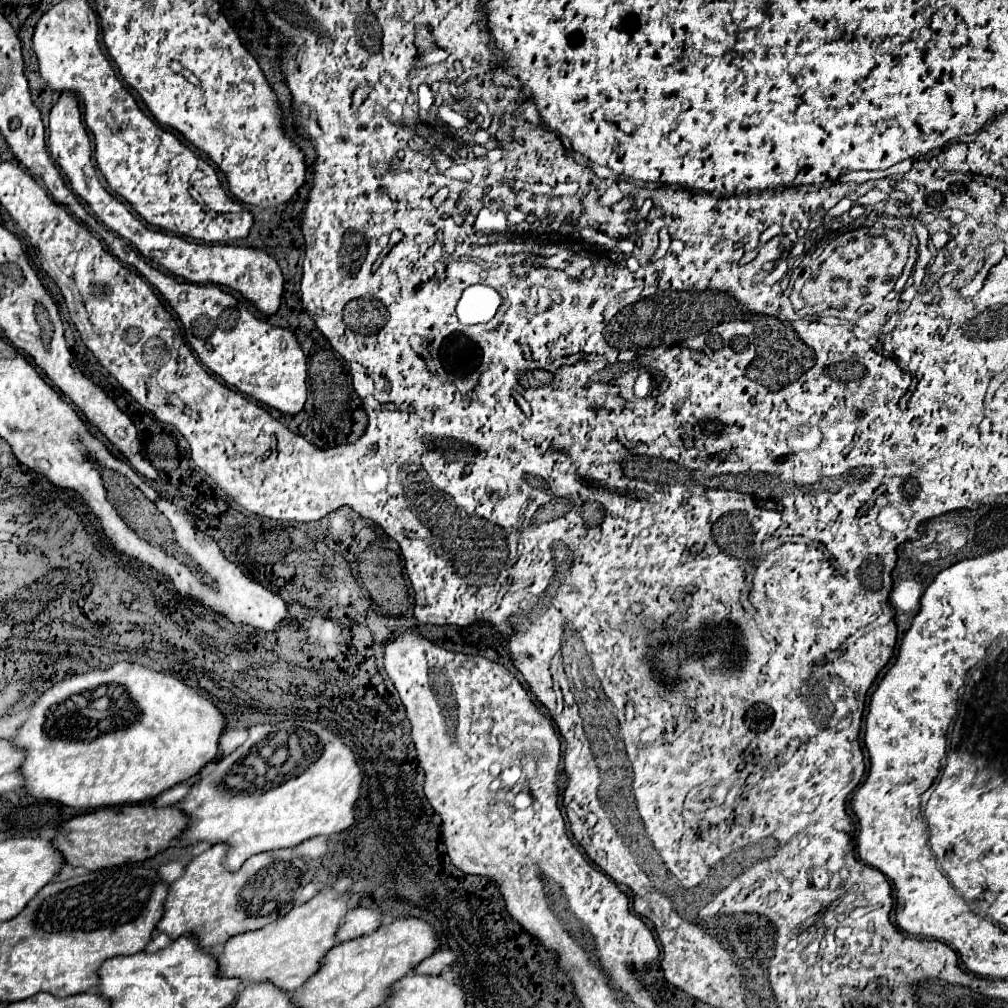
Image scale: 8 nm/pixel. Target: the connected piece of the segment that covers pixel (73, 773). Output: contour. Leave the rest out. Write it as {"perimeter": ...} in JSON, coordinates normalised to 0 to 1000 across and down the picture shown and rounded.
{"perimeter":[[[117,657],[105,665],[91,665],[91,667],[79,669],[79,671],[65,673],[65,675],[54,679],[52,683],[48,683],[46,687],[42,687],[38,690],[38,694],[30,700],[28,712],[22,716],[22,720],[10,734],[16,742],[24,744],[24,754],[22,754],[18,766],[22,768],[24,784],[30,790],[34,790],[38,794],[48,794],[48,796],[60,796],[60,798],[75,802],[75,804],[95,804],[95,802],[103,802],[103,800],[121,800],[121,798],[135,798],[135,796],[149,794],[149,792],[157,790],[159,786],[171,782],[173,778],[196,768],[198,762],[202,762],[214,750],[216,732],[220,726],[222,726],[222,710],[218,708],[218,704],[212,698],[208,698],[204,692],[200,692],[196,685],[185,681],[179,673],[175,673],[171,669],[147,665],[147,663],[141,663],[139,659]]]}

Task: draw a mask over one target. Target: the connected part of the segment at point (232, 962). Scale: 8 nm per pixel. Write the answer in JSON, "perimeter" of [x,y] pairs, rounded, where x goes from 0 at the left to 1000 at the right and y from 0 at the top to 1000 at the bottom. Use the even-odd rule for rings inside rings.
{"perimeter":[[[323,881],[308,895],[292,899],[282,911],[276,911],[260,923],[242,925],[228,931],[222,944],[216,948],[216,968],[270,974],[274,980],[286,986],[294,984],[317,960],[317,950],[333,937],[335,915],[345,905],[345,893],[345,887],[335,889],[329,881]]]}

